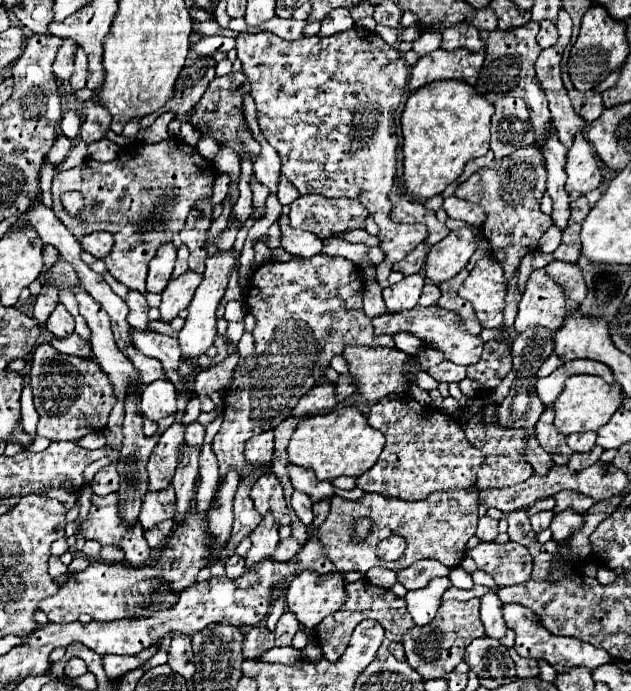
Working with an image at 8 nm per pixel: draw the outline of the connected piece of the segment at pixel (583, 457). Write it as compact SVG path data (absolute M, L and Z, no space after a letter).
M594 446L590 452L572 454L572 458L570 458L570 462L568 462L568 468L570 468L572 472L580 472L580 470L596 464L596 462L600 460L600 454L602 454L602 452L604 452L604 450L602 450L600 446Z

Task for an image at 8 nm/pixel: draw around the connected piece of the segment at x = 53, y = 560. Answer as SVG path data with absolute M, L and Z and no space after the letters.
M50 556L50 560L48 560L48 574L50 574L52 578L58 578L58 576L68 574L68 568L66 568L66 566L60 562L60 558Z

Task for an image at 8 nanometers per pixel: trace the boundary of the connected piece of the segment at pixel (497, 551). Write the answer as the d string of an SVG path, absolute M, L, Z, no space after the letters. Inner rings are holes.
M480 542L476 548L468 550L474 558L478 570L488 572L496 584L512 586L530 578L532 556L516 542Z

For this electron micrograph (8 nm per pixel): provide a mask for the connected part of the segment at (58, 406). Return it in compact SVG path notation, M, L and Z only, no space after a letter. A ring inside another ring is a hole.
M50 344L36 346L32 356L30 384L34 390L34 406L40 414L36 434L48 438L50 442L78 440L92 430L104 428L108 422L108 414L116 404L114 388L108 380L108 374L104 376L94 360L60 354Z

